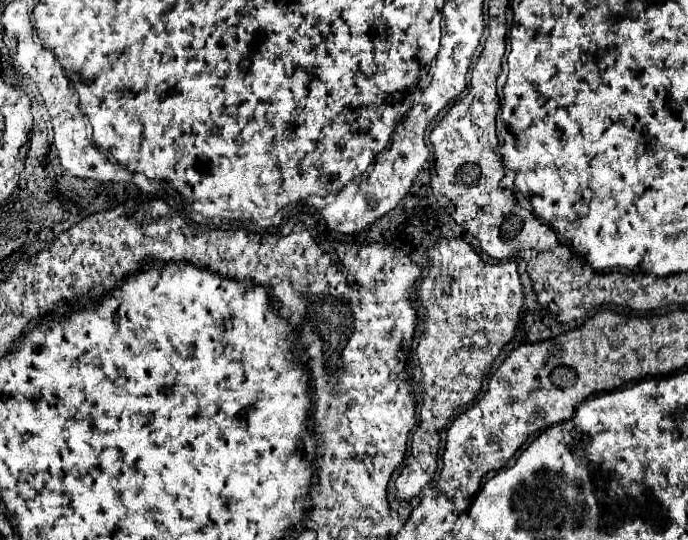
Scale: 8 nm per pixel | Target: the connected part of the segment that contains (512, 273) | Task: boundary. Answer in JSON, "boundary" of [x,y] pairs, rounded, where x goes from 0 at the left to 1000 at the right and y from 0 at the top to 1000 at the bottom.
{"boundary":[[[638,441],[635,452],[621,463],[624,504],[618,519],[612,519],[606,533],[606,563],[618,570],[618,611],[606,633],[603,656],[609,663],[612,693],[615,693],[615,744],[609,752],[609,789],[600,804],[597,841],[592,848],[589,867],[583,870],[574,893],[574,919],[580,926],[597,926],[606,919],[626,889],[635,870],[635,837],[641,819],[641,796],[650,789],[656,767],[667,756],[690,741],[699,722],[702,700],[711,693],[717,667],[728,652],[728,644],[746,630],[749,607],[754,600],[757,567],[763,556],[757,511],[751,504],[749,481],[708,489],[676,441]]]}

